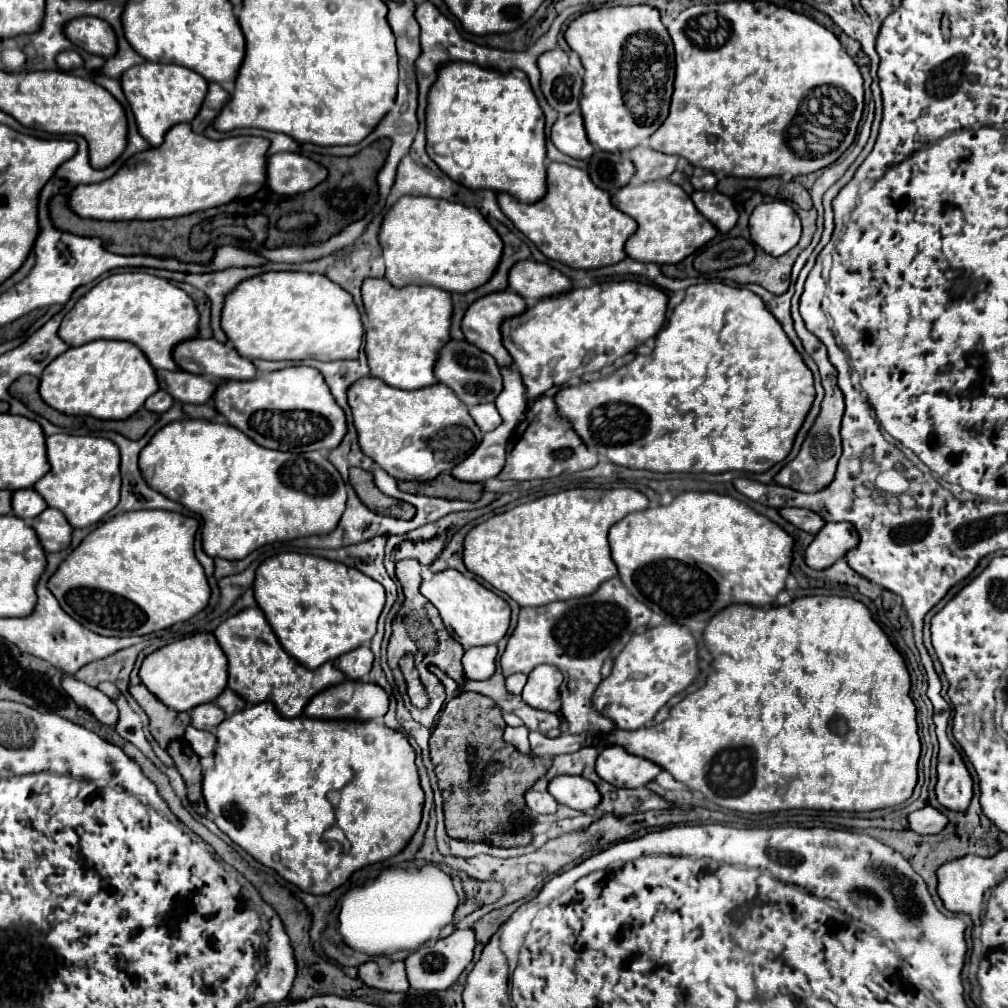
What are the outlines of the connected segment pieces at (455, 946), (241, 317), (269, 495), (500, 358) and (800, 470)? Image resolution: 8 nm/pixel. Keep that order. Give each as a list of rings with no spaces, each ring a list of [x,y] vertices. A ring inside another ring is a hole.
[[[454,930],[450,936],[438,940],[434,946],[420,946],[416,952],[412,952],[404,962],[406,962],[406,972],[408,972],[408,982],[416,990],[446,990],[450,988],[458,976],[464,972],[464,968],[472,962],[472,952],[474,952],[474,932],[472,930]]]
[[[266,272],[244,280],[226,296],[222,330],[238,354],[250,360],[356,360],[364,340],[352,296],[328,278],[306,272]]]
[[[188,418],[188,420],[172,422],[168,426],[164,426],[162,430],[158,430],[154,434],[154,438],[148,442],[148,446],[140,454],[140,470],[142,470],[142,476],[146,478],[146,482],[154,490],[162,492],[170,500],[178,500],[182,506],[186,506],[194,514],[202,516],[202,520],[204,520],[204,534],[202,534],[204,552],[208,556],[212,556],[212,558],[218,556],[218,558],[226,558],[226,560],[242,560],[250,552],[254,552],[256,548],[272,544],[272,542],[288,542],[288,540],[296,540],[296,538],[304,538],[304,536],[324,536],[324,534],[330,534],[334,530],[334,526],[338,526],[338,522],[340,522],[340,518],[342,518],[342,514],[346,510],[346,498],[348,498],[346,496],[346,484],[344,484],[342,476],[338,474],[334,464],[322,452],[286,454],[286,452],[278,452],[278,450],[268,450],[268,448],[262,448],[256,442],[252,442],[238,428],[234,428],[230,424],[210,422],[210,420],[190,420]]]
[[[496,292],[496,294],[490,294],[490,296],[484,296],[480,300],[476,300],[464,314],[464,320],[462,320],[462,332],[466,336],[466,340],[474,346],[478,346],[480,350],[484,350],[486,354],[492,354],[494,360],[498,362],[500,368],[504,366],[512,366],[514,360],[512,356],[504,350],[504,344],[502,344],[502,332],[500,332],[500,326],[502,326],[502,320],[506,318],[512,318],[512,316],[520,316],[528,310],[528,304],[514,292]]]
[[[794,320],[794,328],[806,348],[806,352],[816,360],[818,368],[820,368],[820,374],[822,374],[822,386],[826,390],[826,396],[824,396],[824,402],[822,402],[822,412],[814,424],[814,428],[808,432],[804,444],[802,444],[802,450],[800,454],[790,462],[786,464],[774,478],[776,484],[780,486],[786,486],[786,488],[792,488],[792,490],[798,490],[798,492],[804,492],[804,494],[812,494],[812,492],[820,492],[824,488],[830,486],[830,482],[834,480],[834,474],[836,474],[836,464],[840,460],[840,454],[842,454],[842,446],[840,446],[840,422],[842,422],[842,414],[844,414],[844,398],[842,398],[842,392],[836,384],[836,368],[830,364],[830,358],[828,358],[828,352],[826,352],[826,346],[812,334],[806,330],[804,322],[796,322]]]

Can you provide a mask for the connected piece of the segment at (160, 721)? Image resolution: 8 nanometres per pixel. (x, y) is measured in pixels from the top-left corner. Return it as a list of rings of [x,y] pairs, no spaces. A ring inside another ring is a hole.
[[[130,686],[130,694],[144,708],[150,718],[150,732],[162,748],[168,748],[172,740],[184,738],[186,728],[190,726],[188,712],[176,712],[164,706],[146,686]]]

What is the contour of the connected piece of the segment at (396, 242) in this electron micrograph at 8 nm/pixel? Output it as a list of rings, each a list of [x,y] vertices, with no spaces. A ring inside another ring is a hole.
[[[400,198],[386,214],[380,228],[380,244],[386,262],[386,280],[396,286],[436,286],[452,294],[466,294],[484,286],[500,266],[504,244],[496,230],[468,206],[458,206],[456,202],[442,202],[438,198]]]

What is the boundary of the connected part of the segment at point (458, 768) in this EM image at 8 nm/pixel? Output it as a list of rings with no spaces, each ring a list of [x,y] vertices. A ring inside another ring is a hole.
[[[464,692],[454,698],[444,710],[430,738],[430,756],[436,766],[438,786],[444,798],[446,830],[452,838],[464,842],[488,842],[500,848],[528,846],[532,842],[532,826],[536,824],[534,814],[524,802],[526,790],[534,786],[552,766],[552,758],[526,756],[512,744],[502,740],[506,722],[498,704],[478,692]],[[474,750],[476,762],[470,766],[470,752]],[[490,758],[504,764],[498,774],[484,776],[480,784],[472,784],[472,774],[482,770]]]

